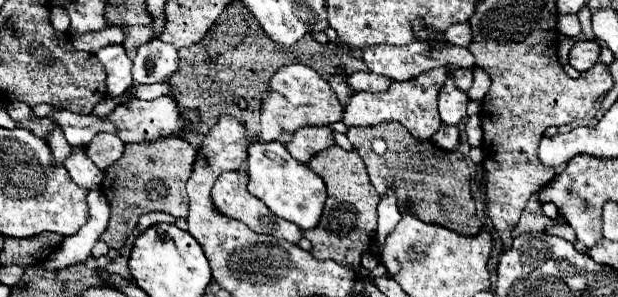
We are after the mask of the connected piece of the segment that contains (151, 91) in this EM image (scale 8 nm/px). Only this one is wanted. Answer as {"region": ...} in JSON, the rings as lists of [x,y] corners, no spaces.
{"region":[[[133,83],[133,87],[129,87],[129,95],[131,97],[137,97],[137,99],[145,99],[145,101],[151,101],[151,99],[157,99],[161,95],[167,95],[169,93],[169,85],[167,83],[153,83],[153,85],[139,85],[139,83]]]}

